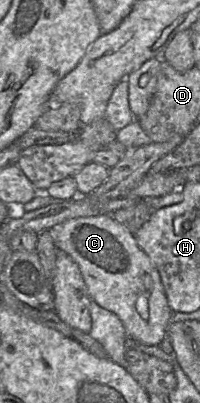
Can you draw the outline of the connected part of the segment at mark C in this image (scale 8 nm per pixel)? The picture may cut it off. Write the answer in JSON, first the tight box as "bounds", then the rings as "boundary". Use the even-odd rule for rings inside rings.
{"bounds":[48,215,171,346],"boundary":[[[111,215],[74,218],[48,230],[58,250],[66,252],[78,265],[92,301],[116,314],[128,338],[150,346],[159,346],[171,323],[171,310],[160,274],[148,255],[138,246],[135,234],[119,224]]]}

